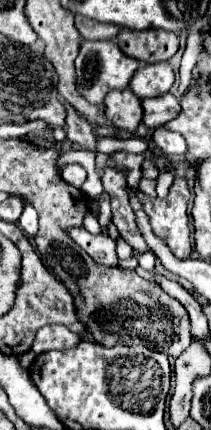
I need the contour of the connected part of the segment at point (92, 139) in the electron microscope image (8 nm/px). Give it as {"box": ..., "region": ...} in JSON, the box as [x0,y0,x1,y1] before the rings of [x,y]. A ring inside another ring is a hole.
{"box":[64,102,96,150],"region":[[[64,102],[68,116],[66,116],[66,134],[72,142],[84,144],[88,150],[96,150],[96,136],[92,134],[92,124],[88,124],[84,118],[78,116],[76,110],[72,110],[72,106],[68,106]]]}

